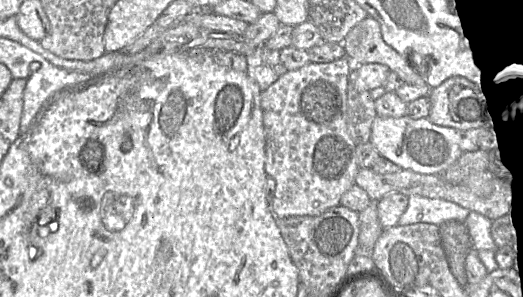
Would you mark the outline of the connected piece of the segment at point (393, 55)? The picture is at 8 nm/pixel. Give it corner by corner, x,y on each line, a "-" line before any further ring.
370,16
356,24
347,34
343,41
343,47
346,56
352,61
354,65
379,63
387,66
391,71
397,73
400,78
409,85
425,86
427,83
423,76
415,72
418,70
415,61
411,58
400,55
396,50
389,46
382,38
380,24

